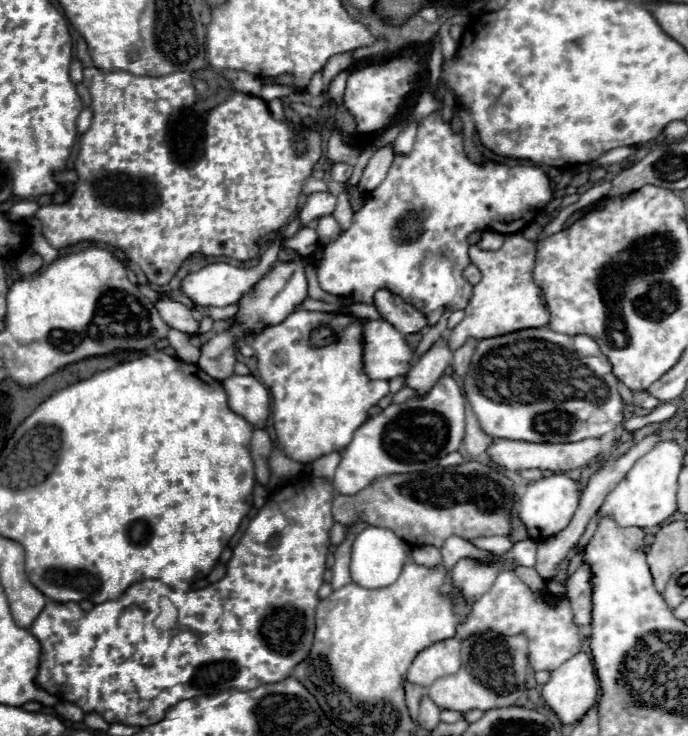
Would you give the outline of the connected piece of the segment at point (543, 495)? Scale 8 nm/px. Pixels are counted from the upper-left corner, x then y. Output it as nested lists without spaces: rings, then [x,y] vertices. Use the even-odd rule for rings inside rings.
[[[552,474],[538,482],[530,482],[518,500],[518,518],[526,526],[532,540],[544,540],[568,526],[580,500],[580,484],[564,474]]]

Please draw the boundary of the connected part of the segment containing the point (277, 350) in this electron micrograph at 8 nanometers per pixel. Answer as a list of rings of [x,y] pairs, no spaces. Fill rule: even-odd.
[[[294,310],[284,322],[246,338],[256,350],[260,380],[274,398],[274,428],[288,458],[310,464],[324,454],[344,450],[354,430],[366,422],[368,410],[388,394],[388,382],[368,378],[362,368],[362,324],[364,320],[350,314]],[[320,326],[334,328],[338,338],[326,346],[312,346],[310,334]]]

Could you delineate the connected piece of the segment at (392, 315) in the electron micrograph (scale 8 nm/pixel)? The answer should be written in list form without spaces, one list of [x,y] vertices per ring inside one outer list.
[[[378,290],[374,294],[374,306],[380,312],[380,316],[402,334],[420,332],[424,326],[428,326],[420,310],[416,310],[412,304],[404,302],[398,294],[392,294],[388,290]]]

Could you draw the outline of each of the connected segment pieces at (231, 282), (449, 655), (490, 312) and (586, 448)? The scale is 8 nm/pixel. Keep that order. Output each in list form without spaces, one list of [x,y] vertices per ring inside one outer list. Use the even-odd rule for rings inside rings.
[[[283,232],[264,252],[264,260],[256,268],[238,268],[238,266],[232,266],[226,262],[214,262],[214,264],[204,266],[198,272],[186,274],[180,282],[180,292],[186,294],[196,306],[230,306],[230,304],[236,304],[240,300],[240,296],[246,294],[248,290],[252,290],[252,286],[272,268],[272,264],[278,260],[278,254],[282,249],[282,239],[286,238],[290,238],[290,236],[288,236],[288,232]]]
[[[448,638],[424,648],[408,668],[406,680],[430,686],[434,680],[454,674],[460,668],[460,640]]]
[[[516,232],[516,234],[508,234],[504,246],[496,252],[480,250],[477,245],[470,245],[468,254],[470,260],[480,268],[482,280],[472,290],[472,298],[466,306],[466,318],[454,330],[450,330],[448,346],[452,350],[460,348],[470,336],[482,340],[482,338],[500,336],[530,326],[540,328],[548,324],[550,312],[546,308],[540,288],[532,280],[534,254],[536,254],[534,242],[526,240],[520,232]]]
[[[588,438],[588,440],[580,440],[576,444],[540,444],[540,442],[520,442],[520,440],[494,440],[486,454],[490,456],[490,460],[498,466],[502,466],[504,470],[526,470],[526,468],[540,468],[540,470],[550,470],[550,472],[566,472],[566,470],[574,470],[574,468],[582,468],[586,464],[590,464],[602,450],[602,440],[600,438]]]

